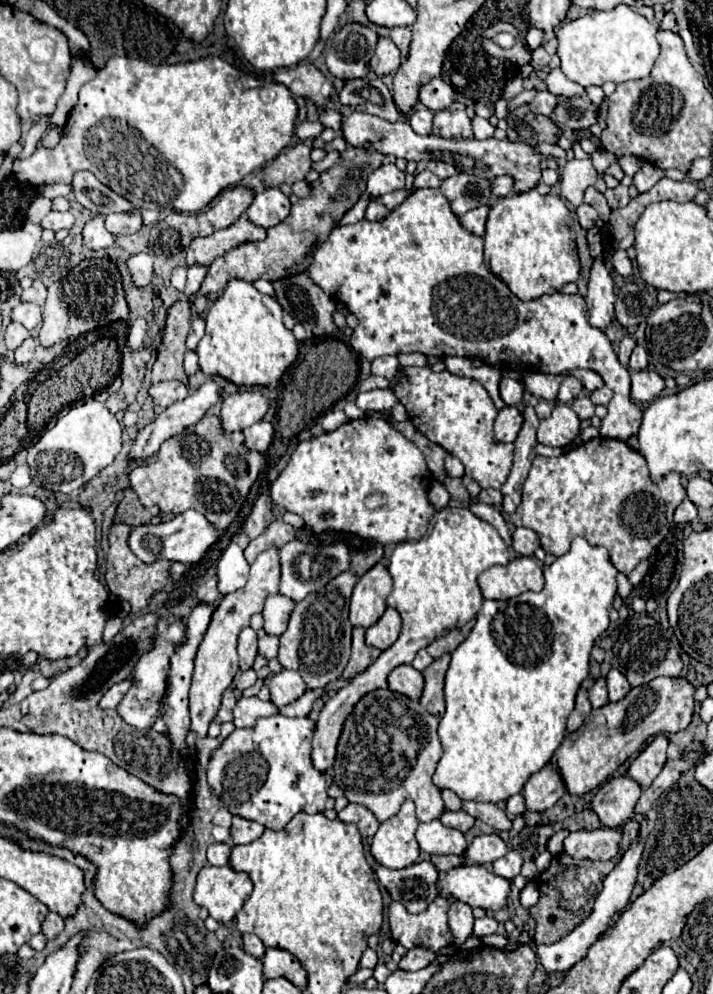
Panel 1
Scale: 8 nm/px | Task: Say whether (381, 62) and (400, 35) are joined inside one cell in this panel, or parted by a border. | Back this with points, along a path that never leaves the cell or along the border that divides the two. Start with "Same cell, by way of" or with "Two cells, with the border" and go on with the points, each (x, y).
Two cells, with the border (389, 38), (392, 39), (392, 41), (398, 46), (398, 49), (400, 49), (402, 57), (404, 59)

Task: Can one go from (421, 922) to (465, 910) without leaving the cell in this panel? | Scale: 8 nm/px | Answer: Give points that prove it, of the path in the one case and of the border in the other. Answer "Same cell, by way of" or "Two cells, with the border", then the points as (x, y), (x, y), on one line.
Two cells, with the border (451, 900), (451, 905), (448, 909), (447, 914), (448, 927), (450, 928), (450, 933), (453, 937), (453, 944)

